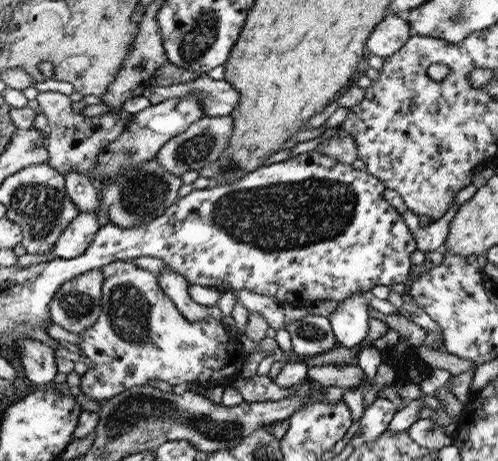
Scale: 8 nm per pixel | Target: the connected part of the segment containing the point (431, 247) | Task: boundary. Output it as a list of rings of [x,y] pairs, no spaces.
[[[450,206],[448,212],[442,218],[424,225],[419,223],[419,215],[412,210],[407,208],[402,213],[406,225],[410,228],[414,239],[416,239],[416,248],[420,252],[434,252],[442,244],[445,244],[446,237],[448,237],[448,229],[450,229],[450,221],[456,215],[456,211],[458,211],[458,206]]]

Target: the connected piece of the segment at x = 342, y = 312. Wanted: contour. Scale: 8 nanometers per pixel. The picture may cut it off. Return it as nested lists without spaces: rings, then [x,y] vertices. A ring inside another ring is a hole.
[[[366,292],[350,293],[346,299],[341,300],[336,311],[330,314],[331,328],[336,337],[337,346],[352,348],[366,338],[369,330],[368,305]]]

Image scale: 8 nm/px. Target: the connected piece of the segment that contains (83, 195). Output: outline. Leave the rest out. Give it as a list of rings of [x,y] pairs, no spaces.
[[[70,170],[65,177],[65,190],[72,201],[72,204],[78,208],[79,212],[96,212],[99,209],[98,188],[90,182],[87,177],[81,176],[80,172]]]

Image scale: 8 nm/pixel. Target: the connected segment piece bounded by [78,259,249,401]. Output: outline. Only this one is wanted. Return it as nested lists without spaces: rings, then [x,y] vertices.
[[[130,259],[115,260],[110,264],[104,265],[100,268],[103,272],[103,286],[102,286],[102,312],[98,316],[98,321],[90,326],[87,330],[78,334],[81,338],[79,347],[82,351],[80,356],[87,356],[92,359],[94,366],[90,366],[88,370],[81,377],[80,389],[83,394],[94,400],[105,400],[112,398],[117,394],[123,393],[125,390],[134,386],[152,385],[154,386],[154,380],[165,380],[172,386],[182,383],[198,383],[200,386],[212,386],[222,385],[225,387],[232,386],[236,378],[239,378],[242,365],[247,360],[249,353],[247,353],[240,342],[240,336],[230,333],[225,330],[223,323],[220,321],[214,321],[209,319],[208,321],[191,322],[188,321],[183,314],[178,310],[178,307],[174,304],[174,301],[164,292],[164,289],[160,287],[156,274],[133,264]]]

